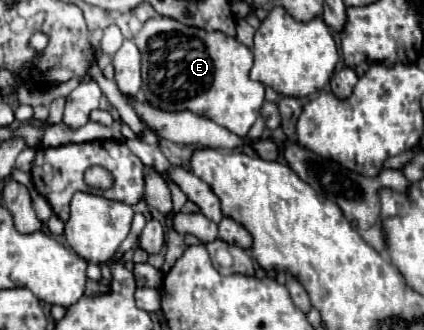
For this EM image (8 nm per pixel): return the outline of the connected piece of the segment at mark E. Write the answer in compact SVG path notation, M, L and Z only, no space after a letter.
M167 16L149 18L133 42L141 52L141 98L147 104L165 112L195 112L245 138L265 100L265 86L249 78L253 54L247 46L223 32L185 26Z

